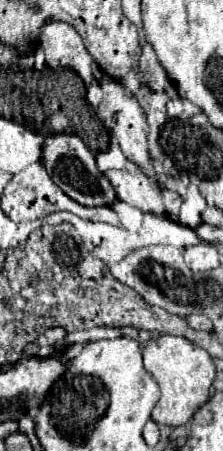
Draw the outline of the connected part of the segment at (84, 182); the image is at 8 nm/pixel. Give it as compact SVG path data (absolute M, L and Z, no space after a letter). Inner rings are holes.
M54 134L54 136L50 136L44 144L44 166L50 174L50 178L60 186L60 190L80 206L98 208L98 206L110 206L116 200L112 184L96 168L94 156L90 154L86 144L76 134ZM62 172L68 174L68 180L62 178Z

